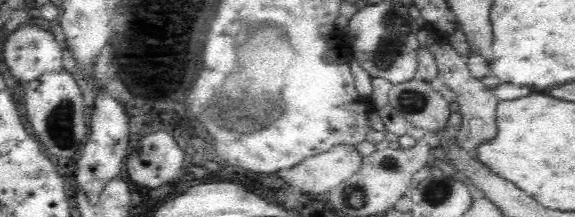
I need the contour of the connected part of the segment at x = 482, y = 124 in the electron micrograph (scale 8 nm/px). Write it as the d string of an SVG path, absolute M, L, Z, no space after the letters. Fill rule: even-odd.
M437 42L429 50L433 53L438 65L438 84L444 84L451 88L457 95L456 102L461 106L462 126L459 136L457 136L457 141L461 143L461 147L465 147L469 151L475 151L481 148L483 143L493 142L497 138L497 134L499 134L496 119L499 100L492 94L492 89L485 86L480 79L471 75L469 66L467 66L468 60L461 57L448 42Z

